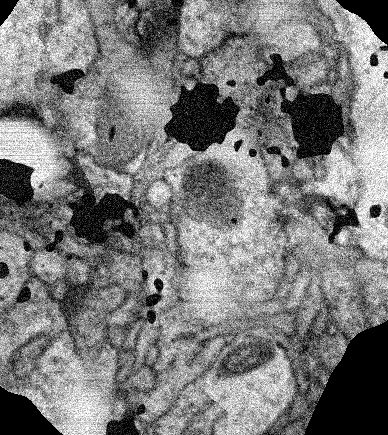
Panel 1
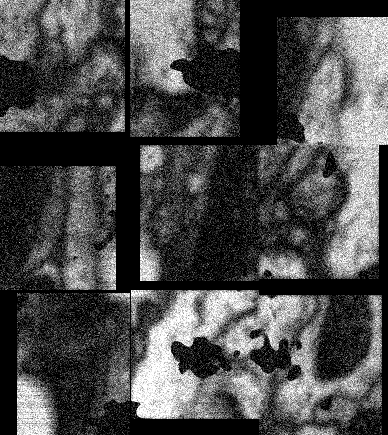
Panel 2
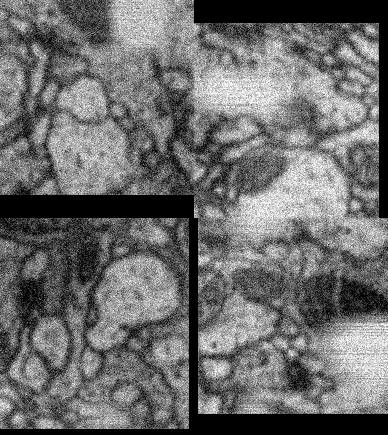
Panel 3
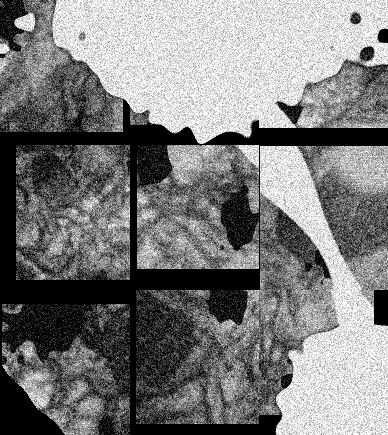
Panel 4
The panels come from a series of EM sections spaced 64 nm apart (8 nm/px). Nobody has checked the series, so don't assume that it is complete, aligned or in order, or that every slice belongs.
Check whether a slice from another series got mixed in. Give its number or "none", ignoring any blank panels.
2

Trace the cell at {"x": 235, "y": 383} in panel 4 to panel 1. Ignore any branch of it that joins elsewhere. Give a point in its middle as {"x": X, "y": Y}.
{"x": 341, "y": 180}

